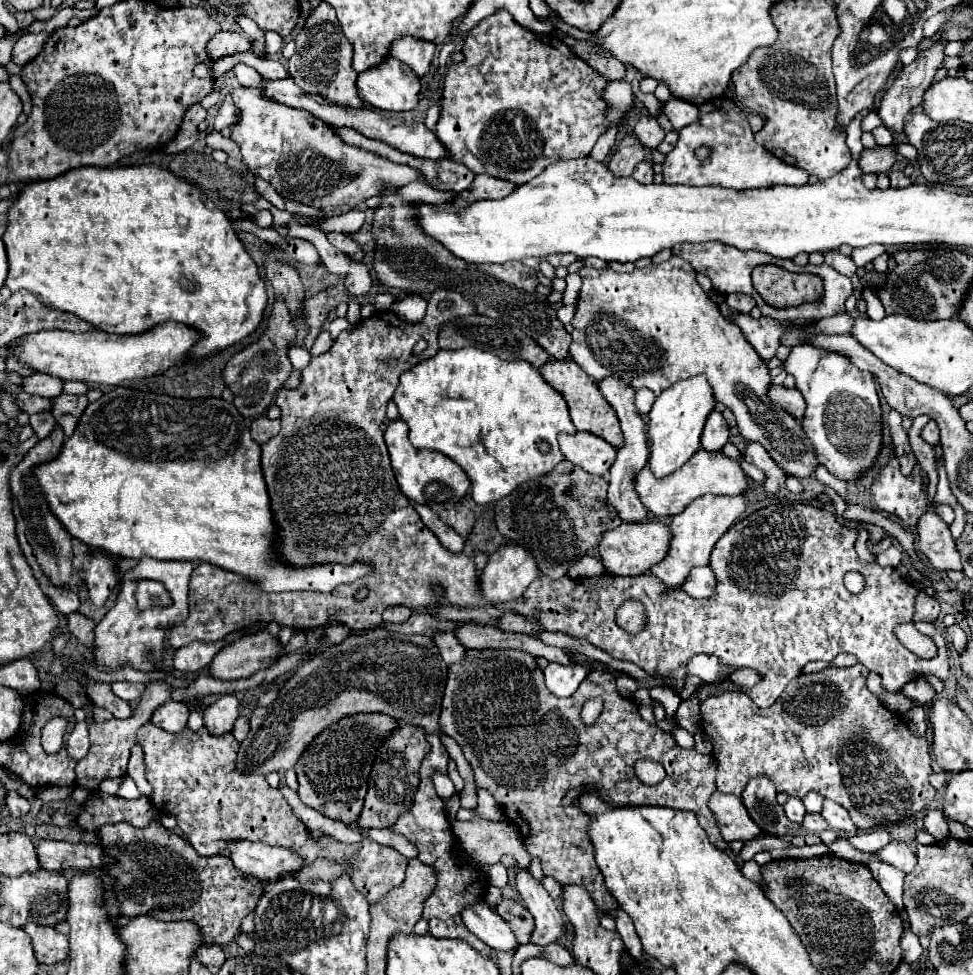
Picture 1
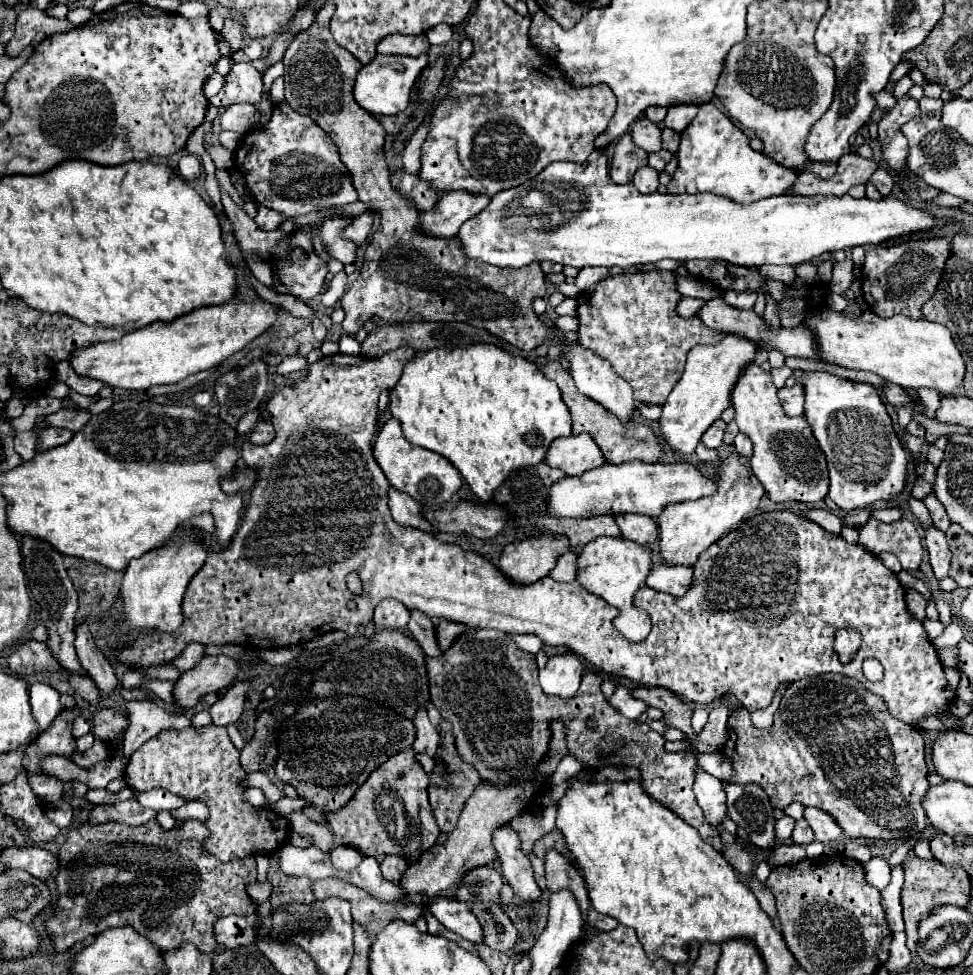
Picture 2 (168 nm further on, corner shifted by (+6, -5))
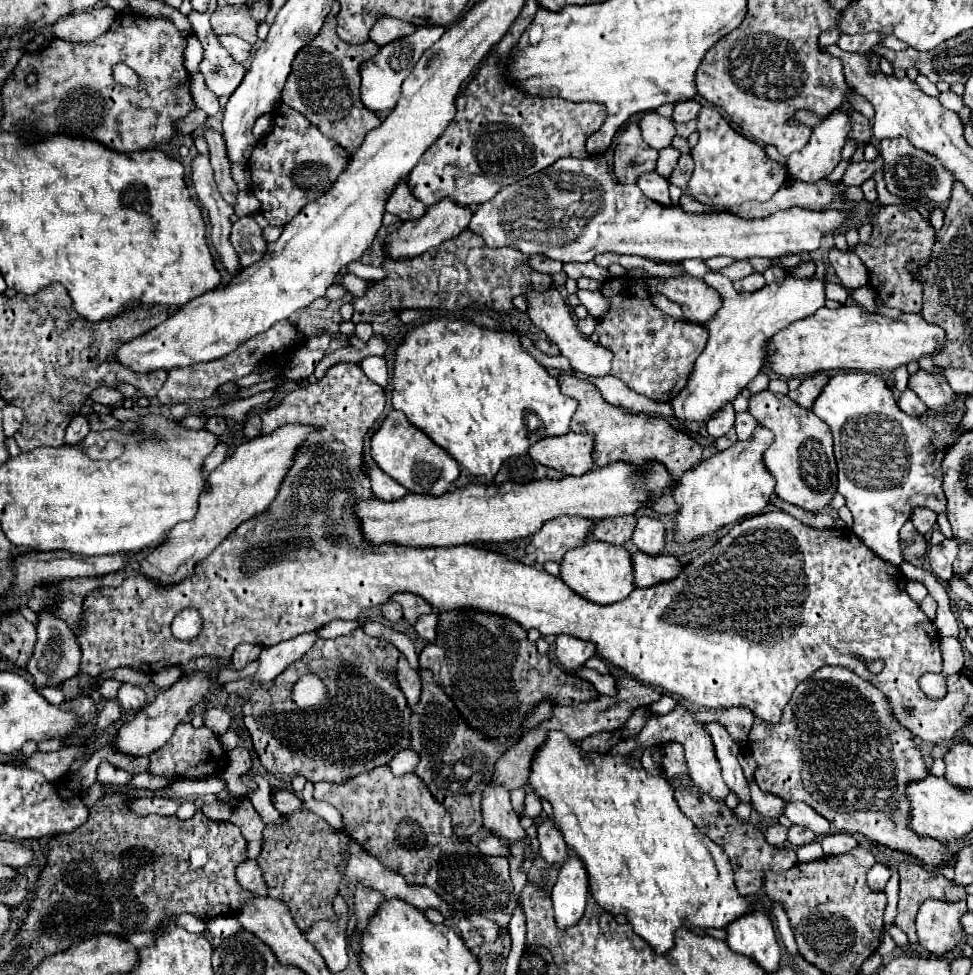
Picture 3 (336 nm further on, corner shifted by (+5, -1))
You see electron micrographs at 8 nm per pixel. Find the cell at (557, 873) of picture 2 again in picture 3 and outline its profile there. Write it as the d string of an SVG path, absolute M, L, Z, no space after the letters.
M551 818L537 826L537 840L541 844L541 856L547 860L547 864L563 864L567 860L567 844Z

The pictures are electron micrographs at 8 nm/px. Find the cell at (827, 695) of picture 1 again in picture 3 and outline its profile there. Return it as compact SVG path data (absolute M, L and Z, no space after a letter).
M825 666L817 670L809 680L797 686L793 698L785 706L779 724L761 724L755 718L745 748L759 764L755 780L763 792L775 794L783 798L783 802L801 800L809 804L815 812L819 812L825 820L829 820L831 826L835 826L837 830L861 834L889 850L915 856L933 870L941 864L955 866L957 854L951 852L945 844L909 832L909 806L905 800L905 784L909 780L923 778L927 774L927 766L919 748L915 746L913 736L909 736L909 730L901 728L895 722L889 700L885 700L883 692L861 680L851 670L843 666Z

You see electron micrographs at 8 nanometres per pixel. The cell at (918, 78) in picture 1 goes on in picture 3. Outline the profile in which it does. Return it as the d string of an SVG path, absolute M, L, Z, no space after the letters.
M891 138L891 140L881 140L879 144L879 154L883 158L883 172L885 172L885 182L887 190L903 200L931 200L935 204L945 204L951 196L951 188L955 184L955 176L943 168L943 164L935 158L929 156L925 150L915 148L909 144L909 140L903 138Z

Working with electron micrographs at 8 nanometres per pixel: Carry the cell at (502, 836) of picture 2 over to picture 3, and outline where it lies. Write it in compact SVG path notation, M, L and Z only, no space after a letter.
M489 784L483 790L483 826L495 830L497 836L505 836L507 840L517 842L519 838L525 838L525 830L519 824L519 816L511 808L509 790L501 784Z

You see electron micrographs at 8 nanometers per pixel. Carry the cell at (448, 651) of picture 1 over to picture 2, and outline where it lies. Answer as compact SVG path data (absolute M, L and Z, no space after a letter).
M412 610L410 614L412 616L408 622L408 632L414 636L414 640L418 640L418 644L426 652L426 656L440 656L442 650L436 642L436 628L434 628L432 620L424 618L424 614L416 612L416 610Z

